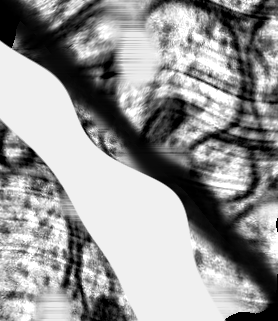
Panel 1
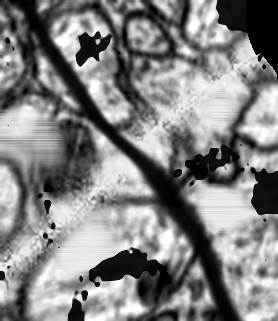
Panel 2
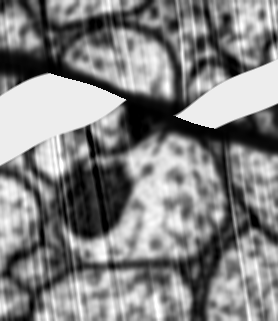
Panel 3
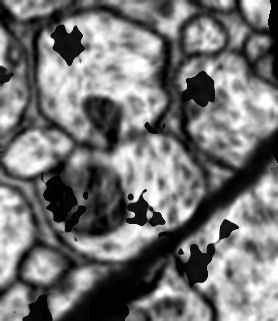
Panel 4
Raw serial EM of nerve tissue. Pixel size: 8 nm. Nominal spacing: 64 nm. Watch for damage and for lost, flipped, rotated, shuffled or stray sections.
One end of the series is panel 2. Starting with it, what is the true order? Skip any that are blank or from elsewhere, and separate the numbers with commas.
2, 3, 1, 4

